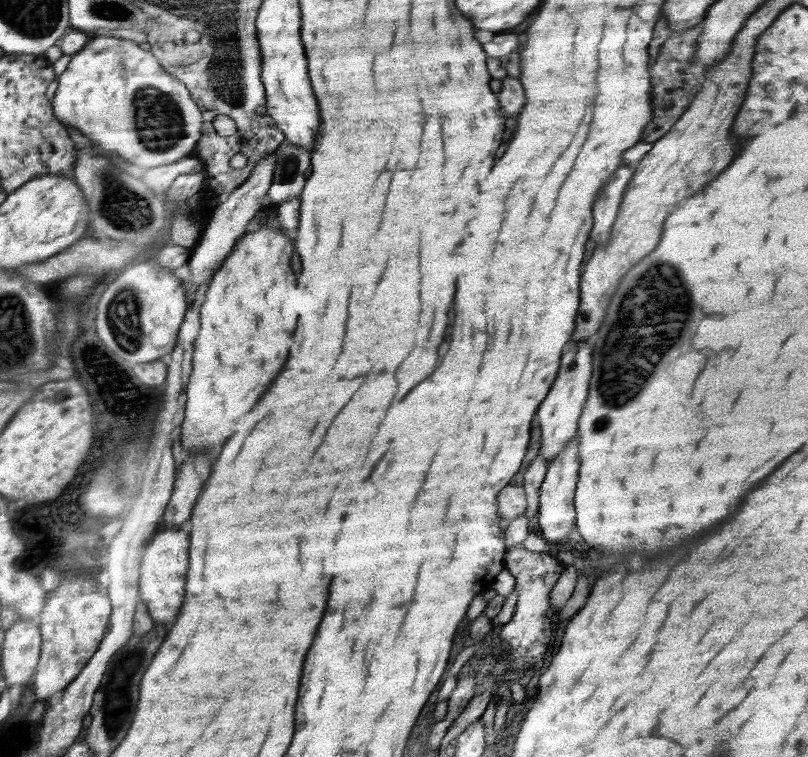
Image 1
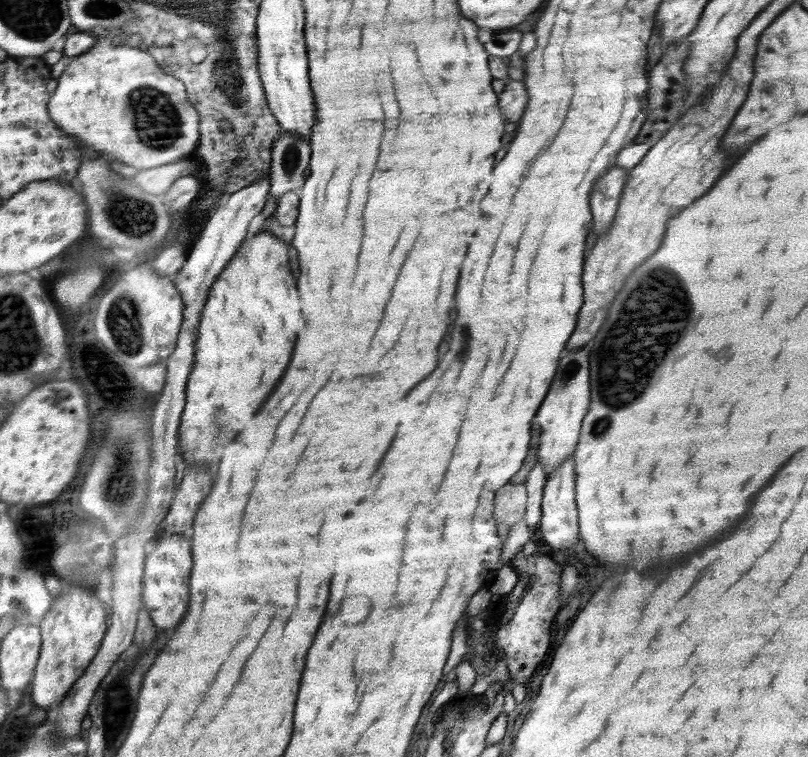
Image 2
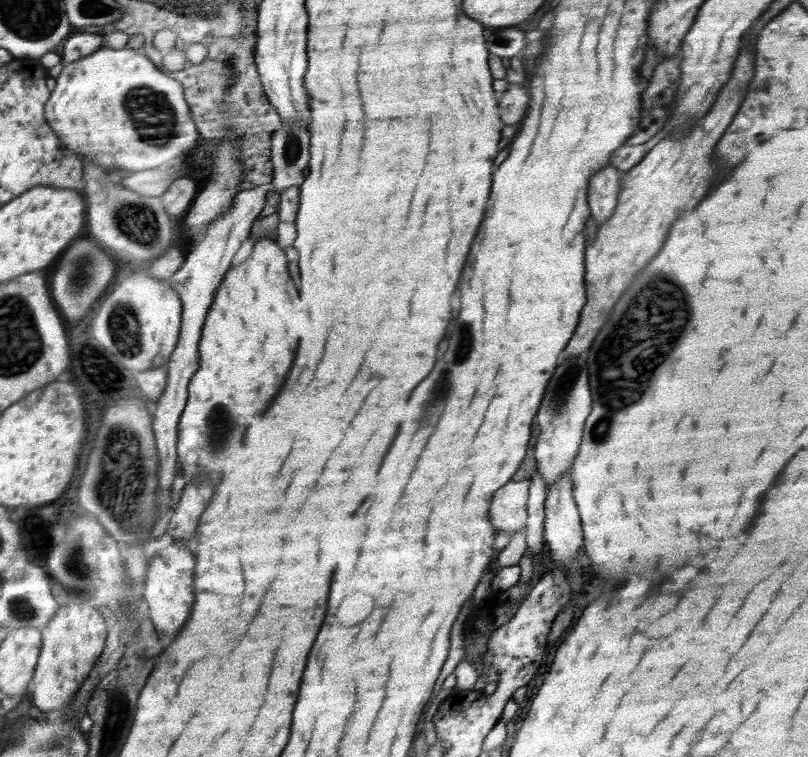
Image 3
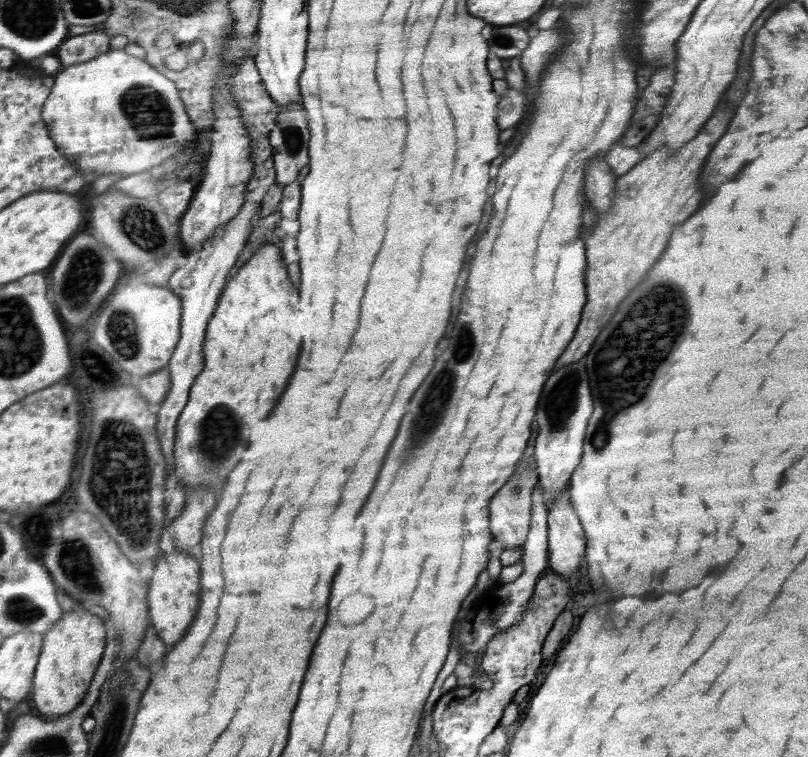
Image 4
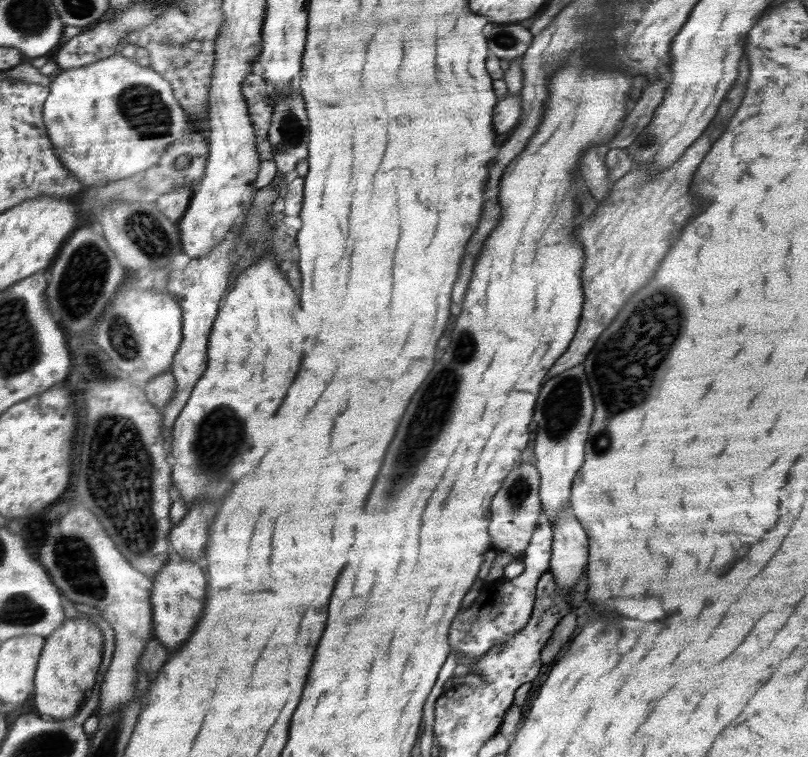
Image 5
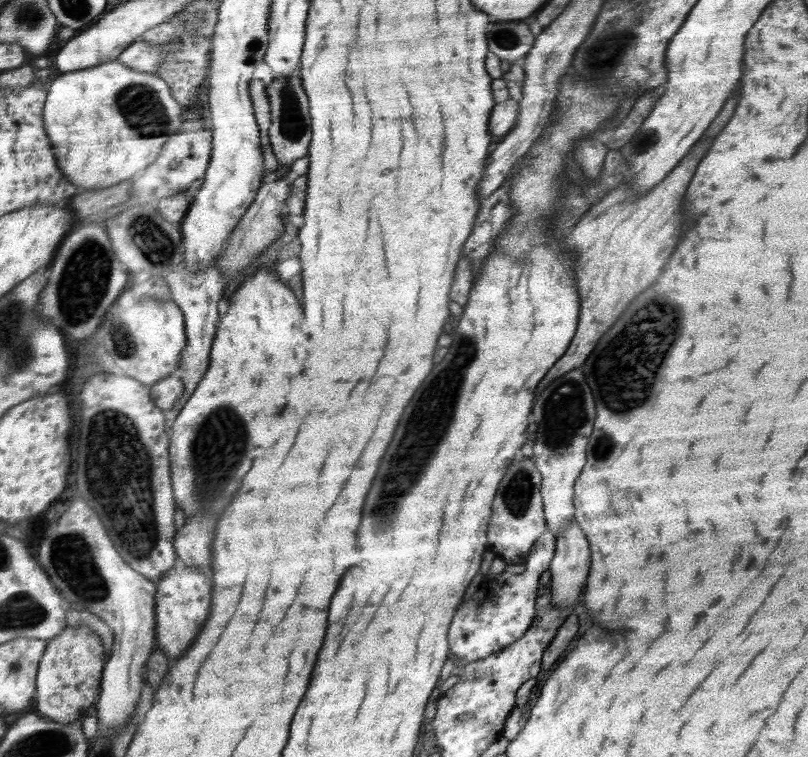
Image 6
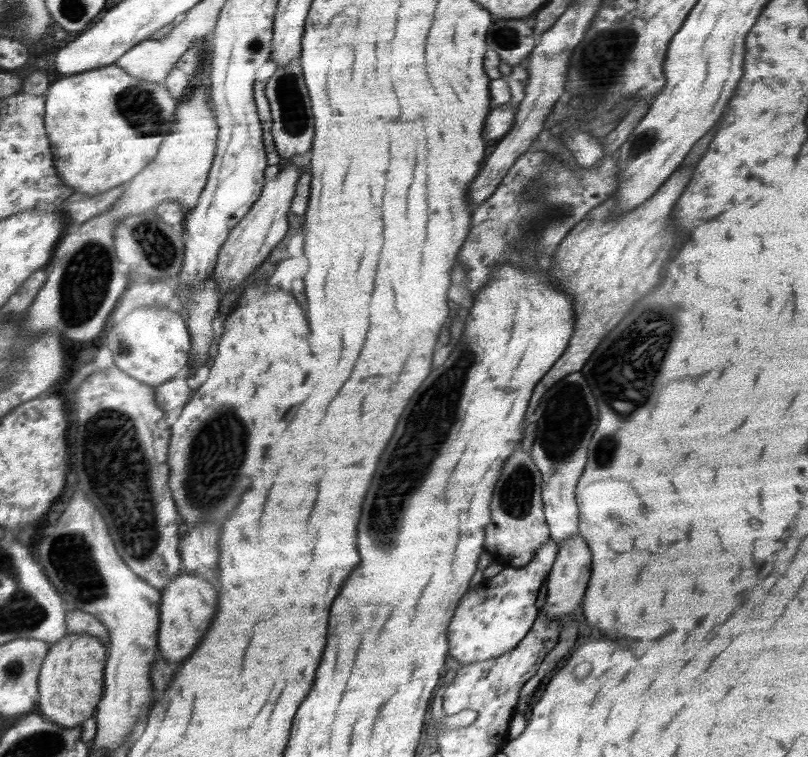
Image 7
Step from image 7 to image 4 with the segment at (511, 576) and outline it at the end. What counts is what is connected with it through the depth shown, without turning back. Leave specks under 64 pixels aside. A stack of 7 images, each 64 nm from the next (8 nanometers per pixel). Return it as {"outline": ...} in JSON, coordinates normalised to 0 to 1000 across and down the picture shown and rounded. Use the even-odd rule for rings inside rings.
{"outline":[[[668,639],[661,643],[658,649],[658,686],[656,686],[656,700],[653,701],[651,716],[647,719],[646,731],[649,734],[645,737],[645,744],[647,745],[646,758],[639,764],[635,769],[620,770],[613,769],[610,773],[605,774],[601,781],[592,787],[592,798],[582,804],[582,808],[569,819],[564,822],[564,830],[562,830],[562,845],[567,848],[569,856],[574,856],[577,861],[592,861],[597,856],[603,856],[603,851],[618,836],[624,835],[627,830],[634,828],[641,820],[646,820],[647,811],[650,810],[651,802],[653,801],[653,794],[658,790],[658,783],[662,781],[662,771],[665,766],[670,762],[673,756],[679,753],[678,748],[678,734],[679,734],[679,716],[678,716],[678,674],[679,671],[673,667],[673,657],[671,657],[671,646],[668,646]]]}

